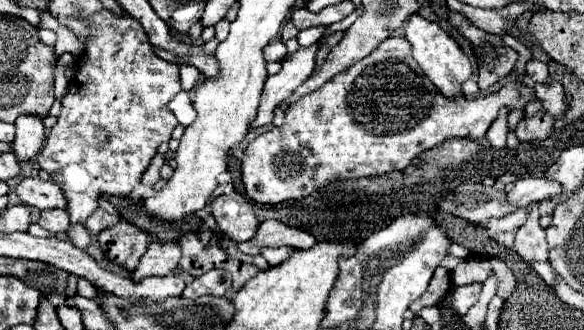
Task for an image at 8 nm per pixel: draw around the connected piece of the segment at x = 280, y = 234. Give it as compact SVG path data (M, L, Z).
M263 221L255 237L245 243L239 243L237 247L247 255L257 255L261 247L283 247L283 245L297 249L311 249L315 245L315 237L301 229L287 227L279 221Z

